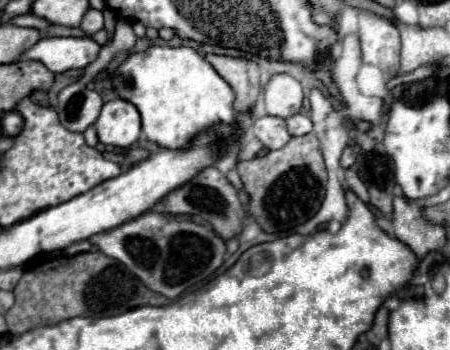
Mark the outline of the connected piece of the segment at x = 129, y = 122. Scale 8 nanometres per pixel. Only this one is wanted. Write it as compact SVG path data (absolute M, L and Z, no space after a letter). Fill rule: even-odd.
M112 100L104 104L94 126L102 144L130 148L140 136L140 114L130 102Z

